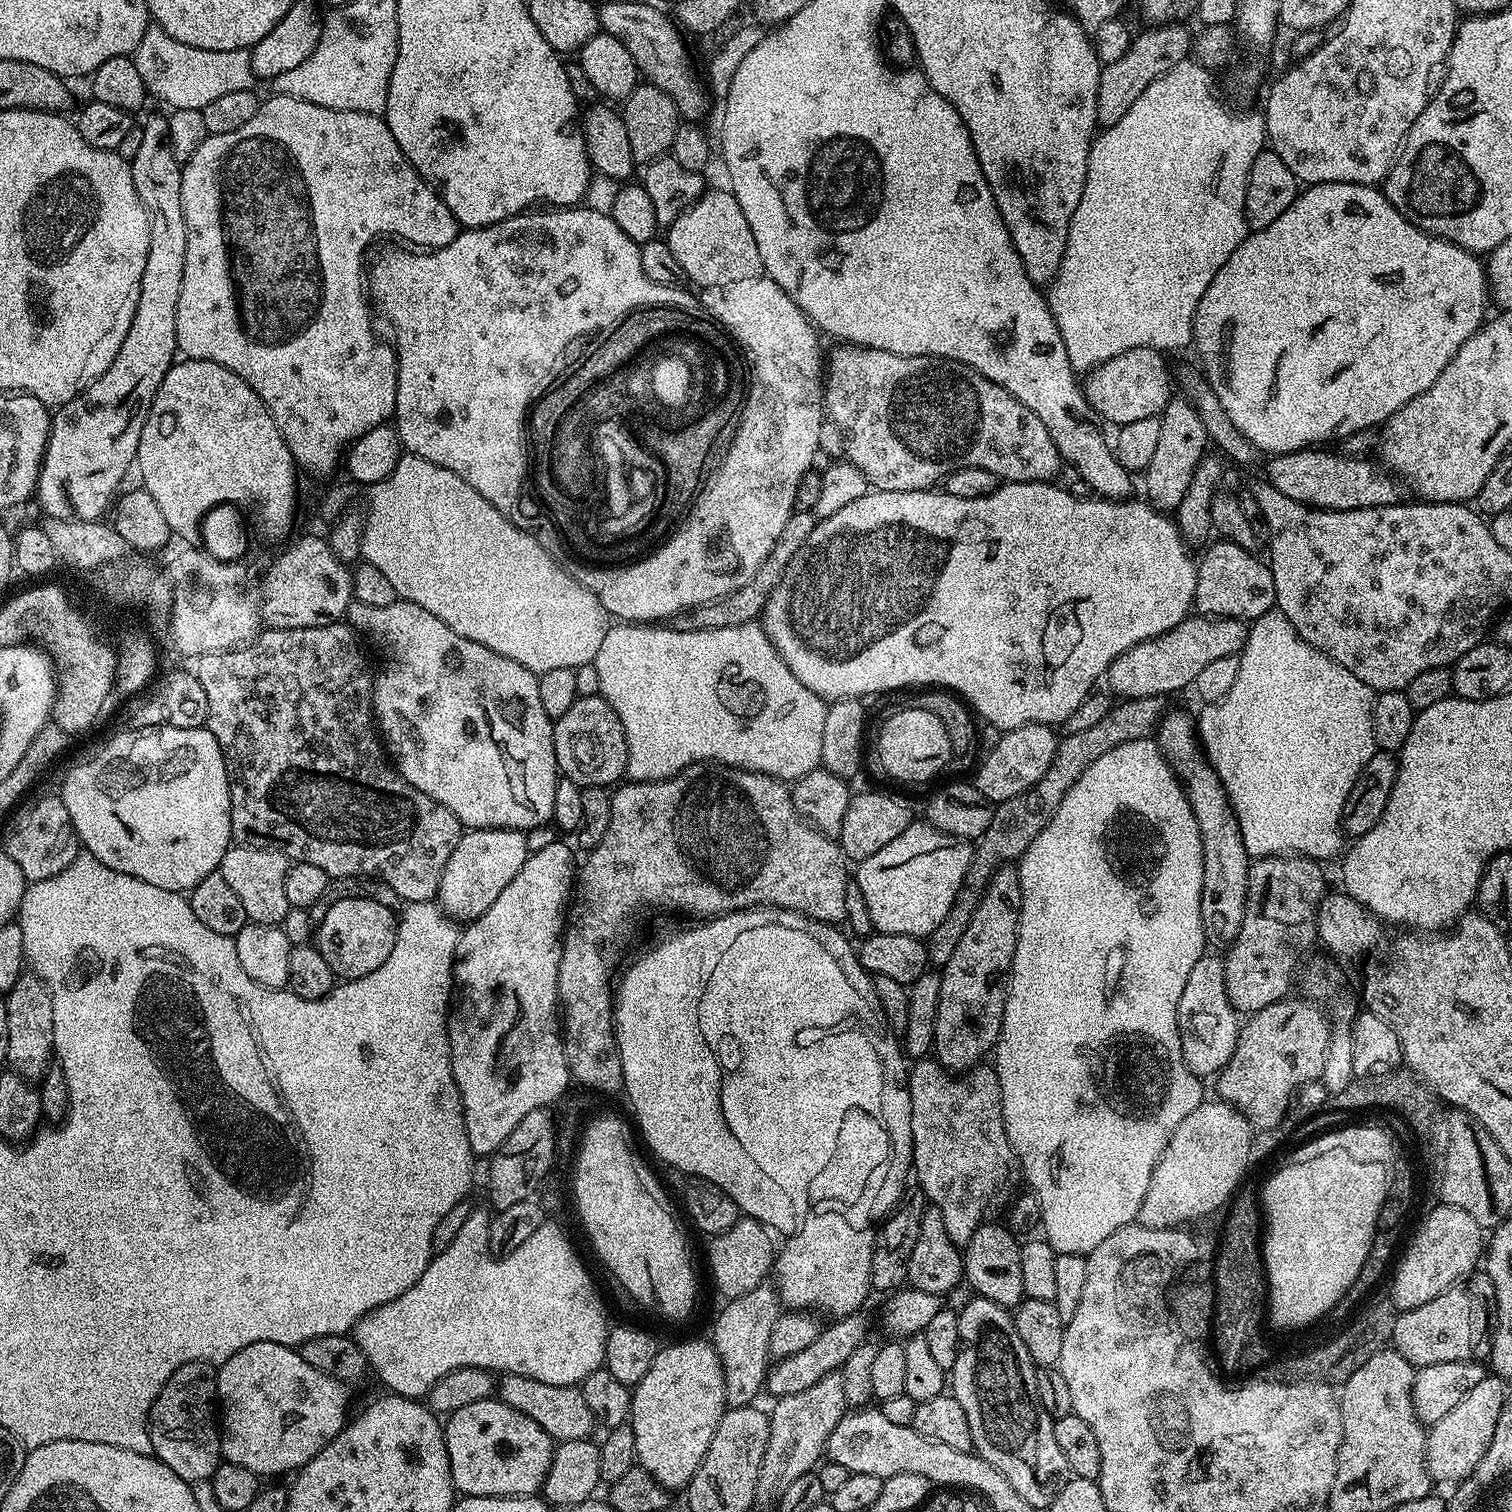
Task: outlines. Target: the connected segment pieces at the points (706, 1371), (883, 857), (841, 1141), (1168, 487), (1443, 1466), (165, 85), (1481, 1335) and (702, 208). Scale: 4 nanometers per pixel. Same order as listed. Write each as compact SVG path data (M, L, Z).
M707 1339L684 1340L669 1348L661 1347L650 1370L632 1388L630 1423L639 1467L669 1490L687 1489L727 1404L724 1371L712 1343Z
M913 822L898 838L894 838L894 842L890 842L887 846L882 846L882 850L878 850L878 854L874 854L870 858L859 861L857 872L854 872L854 884L858 889L861 898L865 900L865 905L869 910L869 918L872 920L872 925L877 933L884 934L900 934L912 935L919 938L927 938L931 936L932 931L941 924L946 918L946 914L950 914L950 906L954 906L956 896L960 893L960 887L964 884L966 878L966 870L972 861L974 848L971 843L957 842L953 837L948 836L945 832L939 832L935 826L927 822Z
M852 1108L847 1112L846 1118L843 1119L842 1128L839 1130L838 1142L835 1146L835 1152L830 1160L826 1162L826 1167L810 1182L808 1191L808 1200L813 1202L842 1202L852 1206L858 1203L864 1186L868 1178L872 1176L874 1170L887 1161L891 1153L891 1140L888 1129L883 1121L871 1112L862 1111L860 1108Z
M1191 399L1169 400L1158 419L1162 426L1162 434L1158 434L1158 447L1155 448L1154 458L1150 458L1150 466L1146 470L1149 496L1147 499L1161 510L1175 510L1186 498L1196 467L1206 455L1204 447L1209 447L1210 441L1200 412Z
M1485 1375L1484 1380L1471 1388L1454 1410L1450 1410L1450 1414L1438 1418L1438 1422L1427 1429L1429 1472L1435 1481L1459 1482L1472 1475L1494 1438L1494 1426L1498 1426L1498 1414L1506 1395L1504 1387L1506 1384L1501 1377Z
M155 22L149 23L146 34L142 34L142 42L138 42L134 59L138 74L142 74L147 95L157 96L162 103L169 104L172 110L202 110L216 98L222 98L222 94L246 90L254 84L249 49L235 48L232 52L219 52L186 46L186 42L178 42L178 38L166 34L166 30Z
M1464 1286L1446 1289L1438 1298L1403 1309L1393 1324L1391 1347L1412 1365L1425 1368L1438 1362L1480 1360L1490 1352L1490 1304Z
M705 191L694 206L686 209L671 224L667 232L670 250L674 250L689 281L693 285L700 284L701 289L755 280L761 275L764 263L758 254L758 242L754 242L750 222L746 222L746 214L742 214L742 206L738 206L731 191Z

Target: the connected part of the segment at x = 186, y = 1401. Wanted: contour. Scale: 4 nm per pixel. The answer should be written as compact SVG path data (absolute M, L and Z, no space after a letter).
M199 1360L178 1366L162 1386L148 1415L148 1443L157 1460L189 1482L211 1481L222 1462L218 1420L212 1417L216 1395L217 1369Z

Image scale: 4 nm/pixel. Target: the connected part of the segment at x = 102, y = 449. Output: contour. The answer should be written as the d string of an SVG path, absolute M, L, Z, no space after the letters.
M162 115L152 116L142 124L142 146L130 162L134 186L140 200L152 218L150 254L146 258L146 270L142 274L142 286L136 313L126 342L118 350L111 366L94 383L85 388L70 402L59 405L52 416L52 429L48 435L48 445L44 451L44 461L40 467L40 477L36 483L35 499L40 499L40 508L45 517L54 520L94 520L109 511L116 487L124 480L128 467L136 464L138 442L142 438L144 423L156 396L162 378L172 367L178 356L176 346L176 315L178 314L178 294L182 290L182 270L186 258L186 218L182 210L182 171L181 161L176 159L168 137L168 122Z

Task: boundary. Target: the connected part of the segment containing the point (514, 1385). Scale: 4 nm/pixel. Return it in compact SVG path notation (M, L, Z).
M510 1372L499 1377L498 1396L511 1408L516 1408L522 1414L526 1414L526 1418L534 1418L534 1422L538 1422L538 1426L542 1426L542 1430L546 1430L546 1434L550 1434L553 1441L586 1440L593 1435L591 1432L594 1417L590 1406L586 1406L586 1398L580 1393L579 1387L566 1384L547 1384L546 1382L538 1382L534 1378L526 1378L522 1374Z

